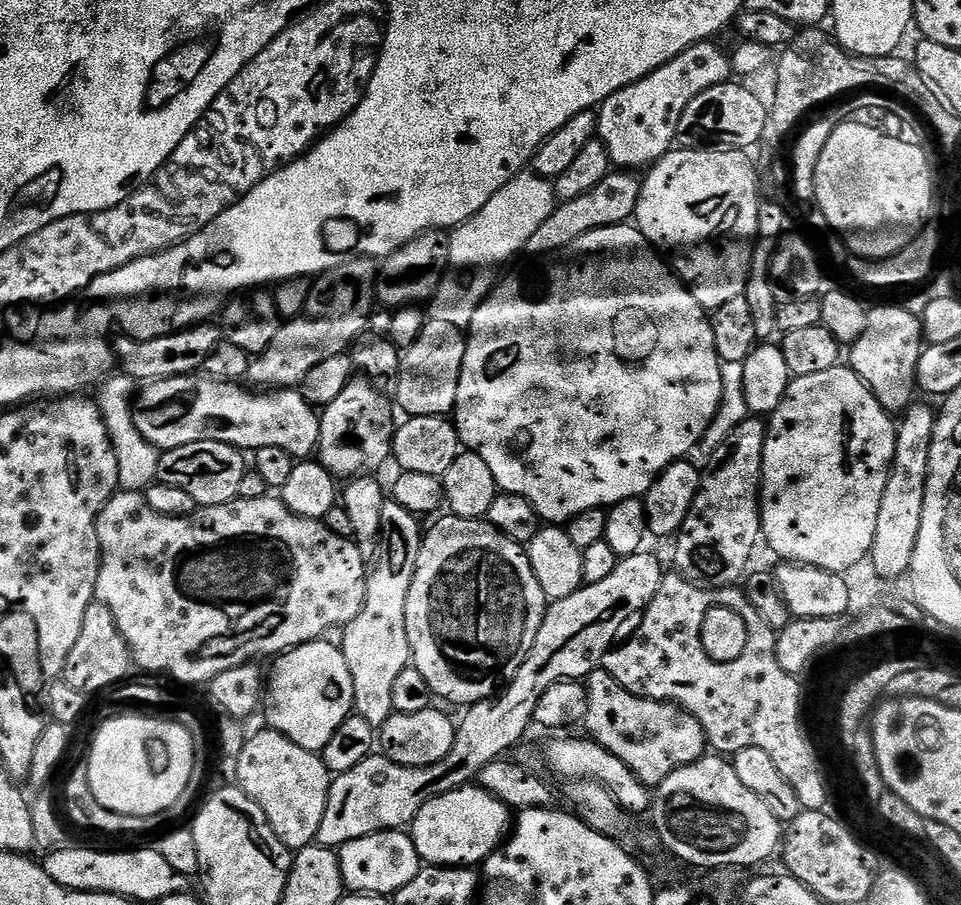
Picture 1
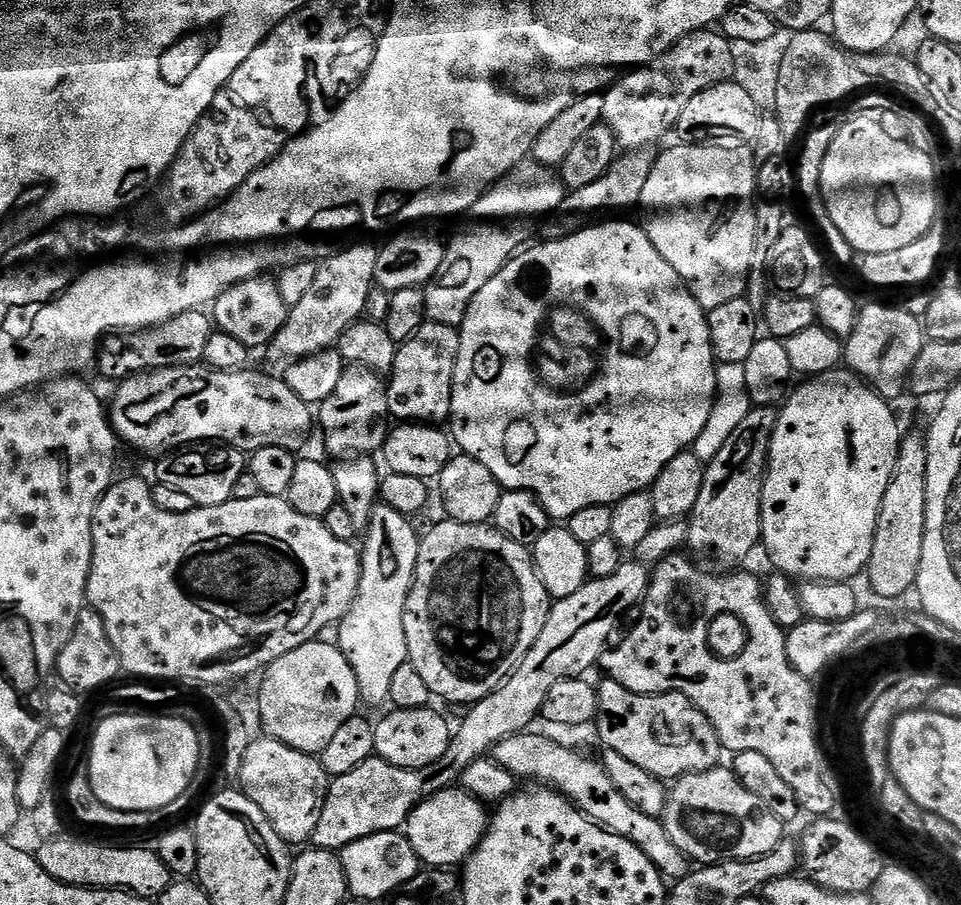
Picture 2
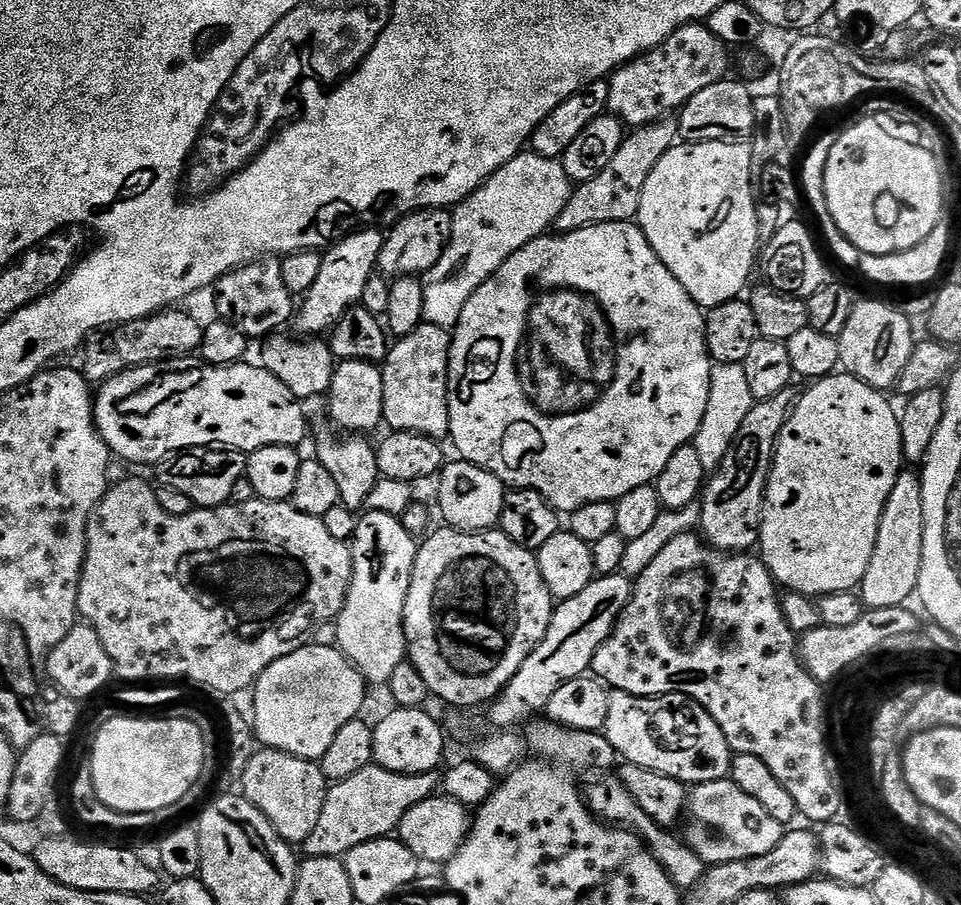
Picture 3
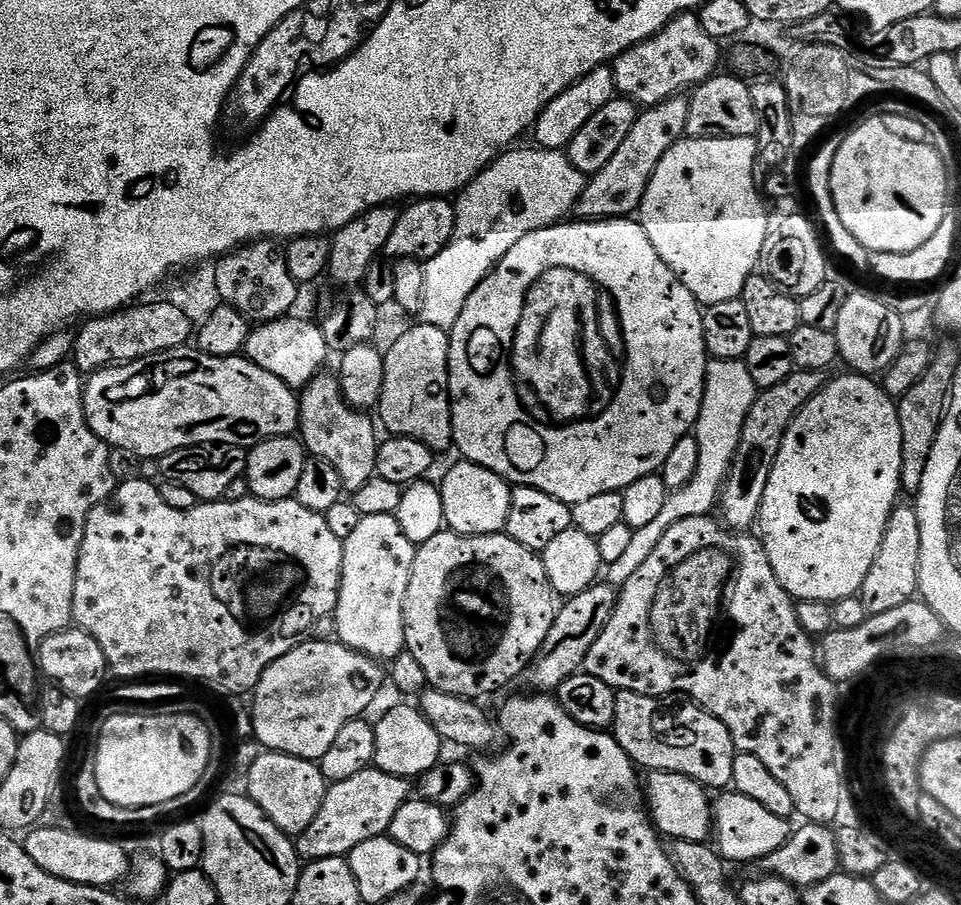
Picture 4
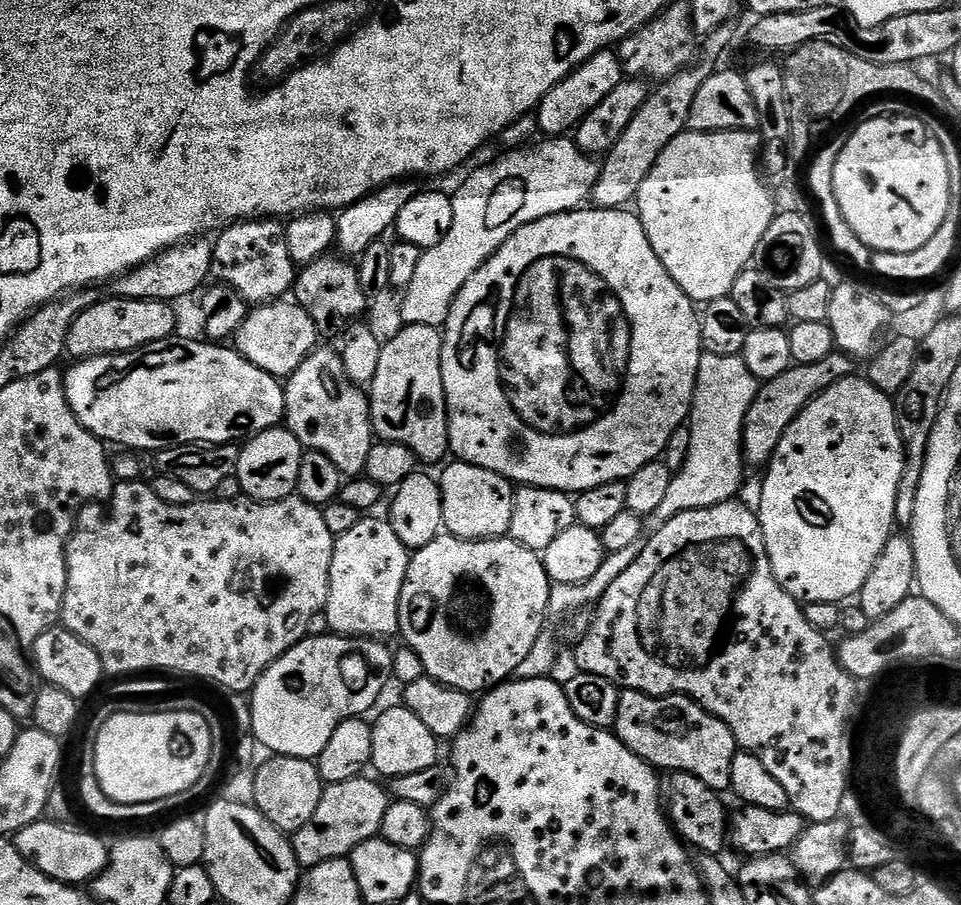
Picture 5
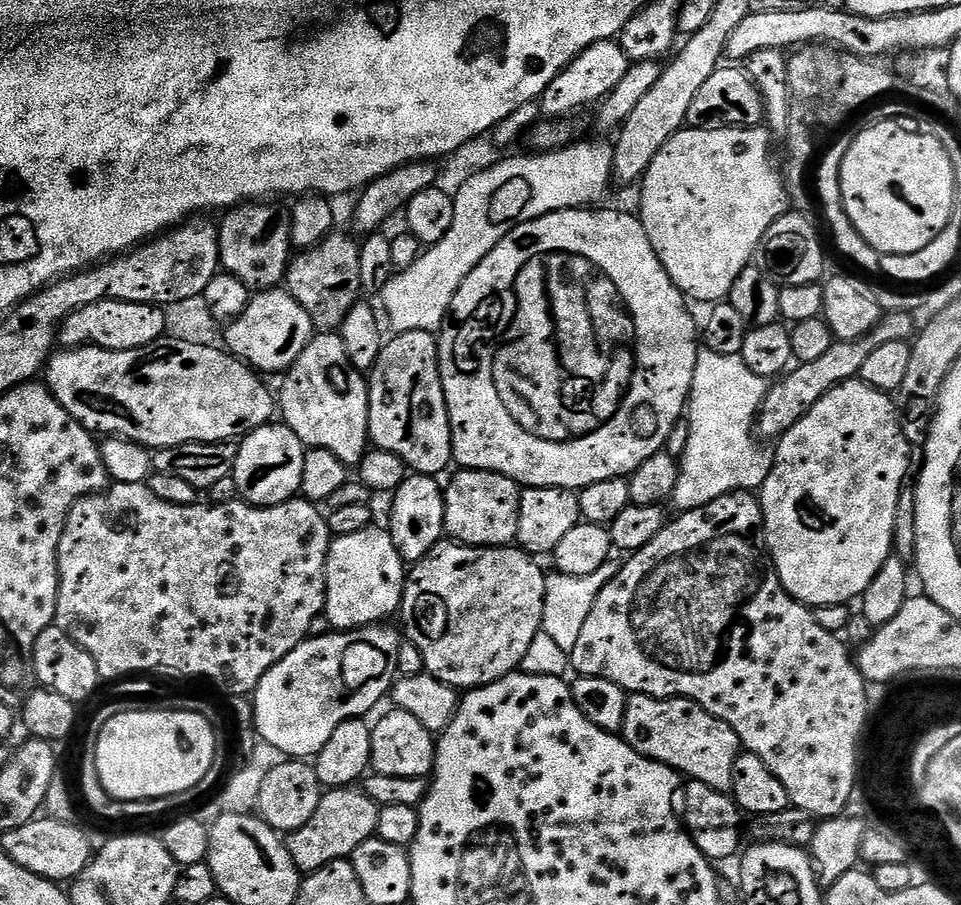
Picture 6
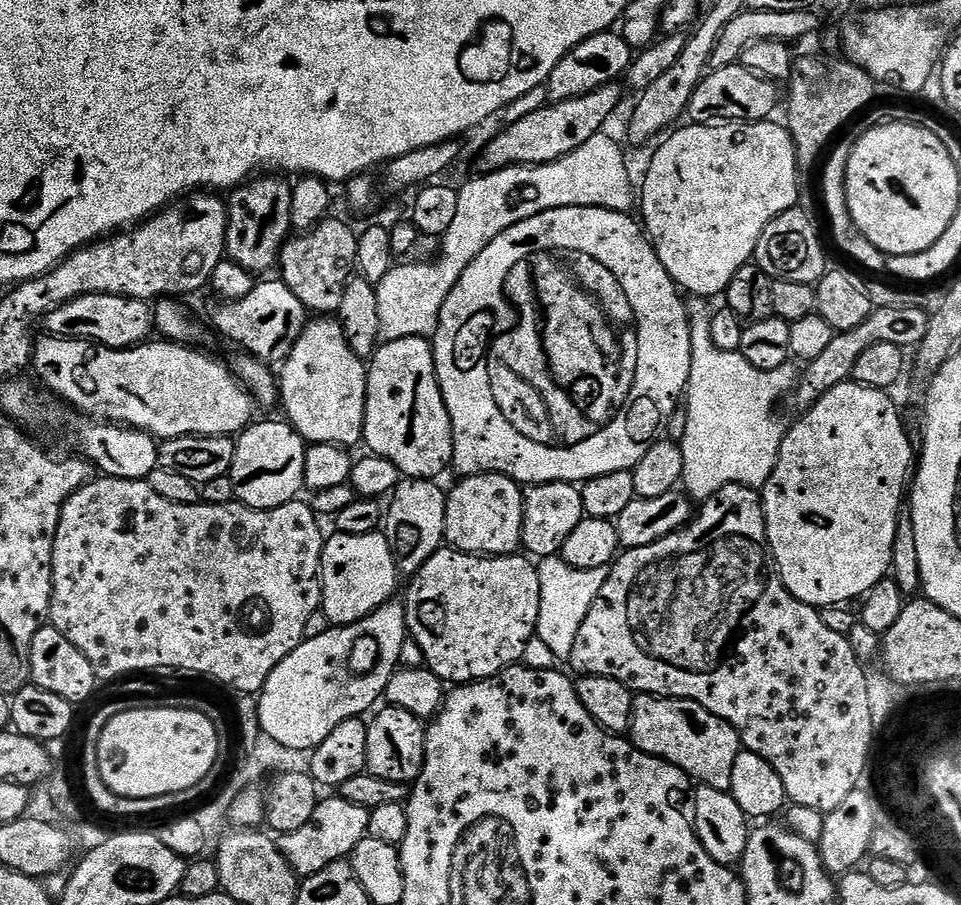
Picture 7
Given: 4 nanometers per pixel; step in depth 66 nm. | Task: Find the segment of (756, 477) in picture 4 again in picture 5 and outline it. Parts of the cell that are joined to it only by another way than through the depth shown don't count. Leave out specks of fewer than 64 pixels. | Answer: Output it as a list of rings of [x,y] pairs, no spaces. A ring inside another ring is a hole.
[[[831,352],[822,362],[813,364],[793,364],[778,378],[770,378],[759,385],[754,402],[744,419],[744,462],[745,465],[763,469],[772,461],[774,450],[778,450],[778,442],[786,430],[806,410],[806,406],[814,398],[818,398],[830,386],[853,375],[854,361],[846,352]]]

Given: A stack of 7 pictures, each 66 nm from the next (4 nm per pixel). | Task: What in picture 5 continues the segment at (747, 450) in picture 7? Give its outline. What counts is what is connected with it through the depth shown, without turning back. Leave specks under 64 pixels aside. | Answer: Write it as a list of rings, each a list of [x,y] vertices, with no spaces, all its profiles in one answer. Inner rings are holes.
[[[701,355],[696,379],[696,397],[690,413],[690,450],[684,467],[673,475],[666,499],[650,518],[653,525],[670,522],[683,512],[718,506],[733,499],[744,484],[744,419],[754,402],[758,381],[746,366],[743,355]]]

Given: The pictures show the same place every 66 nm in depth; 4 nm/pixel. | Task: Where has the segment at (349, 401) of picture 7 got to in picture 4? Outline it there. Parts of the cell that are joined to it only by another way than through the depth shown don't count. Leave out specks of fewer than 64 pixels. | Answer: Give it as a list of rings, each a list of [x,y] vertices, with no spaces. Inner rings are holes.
[[[324,375],[313,376],[312,381],[299,393],[298,436],[315,459],[330,462],[330,466],[338,470],[338,478],[342,478],[345,493],[351,494],[362,490],[362,486],[366,486],[366,482],[370,482],[370,478],[376,475],[377,425],[374,420],[372,425],[372,420],[368,417],[371,415],[349,406],[335,375]]]

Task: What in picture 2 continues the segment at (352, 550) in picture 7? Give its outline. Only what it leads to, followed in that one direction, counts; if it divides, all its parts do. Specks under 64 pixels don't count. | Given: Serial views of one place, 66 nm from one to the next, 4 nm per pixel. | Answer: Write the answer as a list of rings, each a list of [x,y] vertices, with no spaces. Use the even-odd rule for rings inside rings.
[[[377,503],[363,533],[360,553],[360,585],[354,606],[340,621],[340,646],[354,670],[361,701],[376,708],[389,703],[390,682],[398,666],[408,659],[404,611],[416,573],[420,536],[411,519],[398,514],[388,504]]]

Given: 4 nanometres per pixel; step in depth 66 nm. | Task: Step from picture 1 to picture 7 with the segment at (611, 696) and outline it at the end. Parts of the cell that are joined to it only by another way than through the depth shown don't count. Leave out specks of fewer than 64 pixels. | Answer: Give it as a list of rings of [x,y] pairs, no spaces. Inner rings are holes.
[[[640,694],[632,701],[631,743],[641,752],[678,766],[705,788],[730,792],[730,773],[734,758],[742,750],[740,735],[722,718],[710,714],[693,700],[674,700],[666,696]]]

